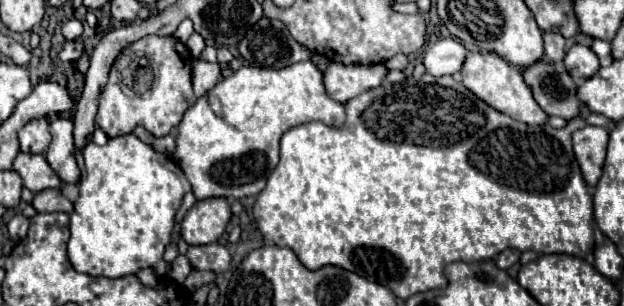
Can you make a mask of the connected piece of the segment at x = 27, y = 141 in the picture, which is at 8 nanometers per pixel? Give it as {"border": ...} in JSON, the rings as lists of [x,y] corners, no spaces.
{"border":[[[38,118],[28,122],[20,132],[18,132],[18,140],[20,140],[20,150],[22,152],[32,152],[32,154],[44,154],[48,150],[50,144],[50,130],[48,130],[48,120],[46,118]]]}

